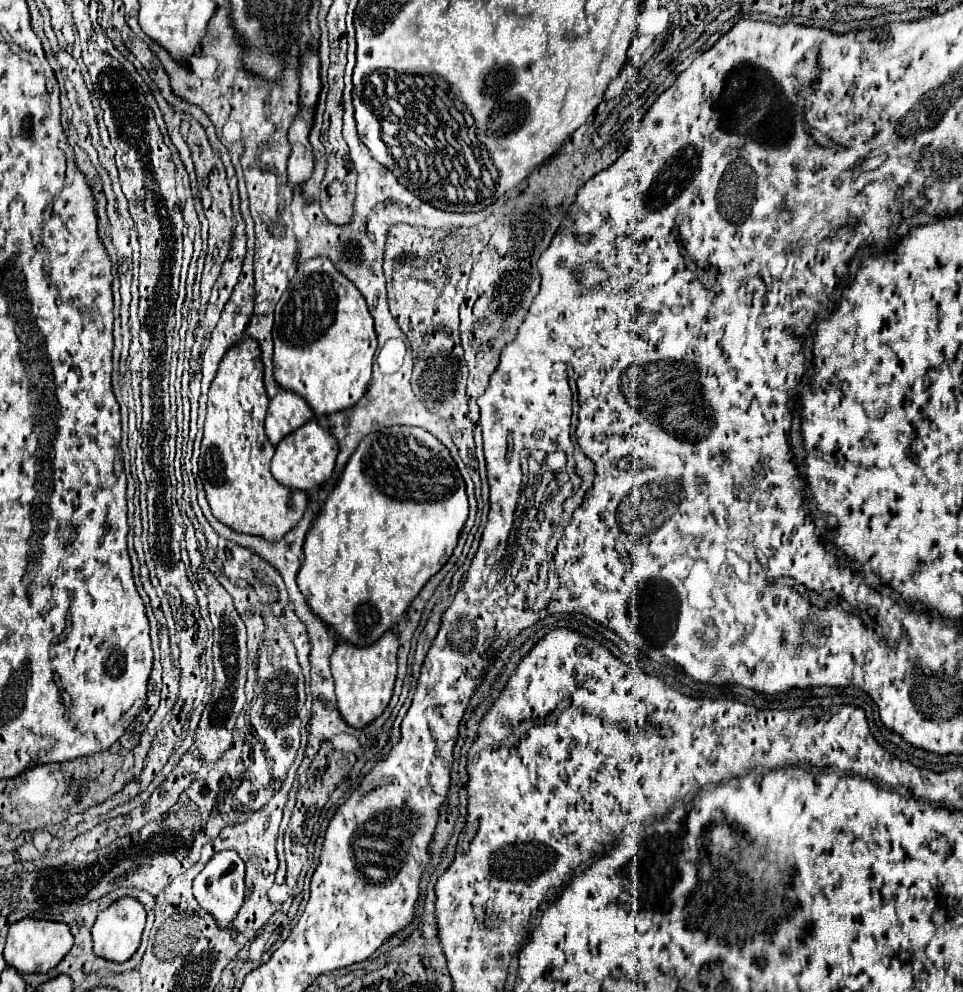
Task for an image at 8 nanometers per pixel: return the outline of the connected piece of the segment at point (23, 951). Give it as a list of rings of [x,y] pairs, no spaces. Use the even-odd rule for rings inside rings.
[[[25,918],[25,920],[15,922],[9,928],[3,956],[7,964],[15,968],[19,974],[47,974],[67,956],[71,948],[73,948],[73,934],[69,932],[67,924]]]

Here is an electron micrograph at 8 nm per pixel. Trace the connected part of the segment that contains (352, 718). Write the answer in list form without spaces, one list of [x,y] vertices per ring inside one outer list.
[[[393,632],[383,634],[383,638],[379,638],[379,642],[371,646],[353,646],[349,642],[337,644],[331,656],[331,672],[335,680],[339,712],[349,726],[367,726],[369,722],[379,718],[387,708],[397,676],[397,648],[399,640]]]

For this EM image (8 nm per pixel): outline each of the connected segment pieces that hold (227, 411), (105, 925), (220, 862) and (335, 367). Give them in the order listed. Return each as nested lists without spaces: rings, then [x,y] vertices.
[[[243,338],[223,356],[215,380],[209,388],[205,434],[199,456],[199,478],[203,482],[209,506],[223,524],[235,532],[281,540],[303,516],[307,492],[281,486],[271,470],[273,444],[265,436],[265,414],[269,398],[263,386],[261,348],[255,338]]]
[[[123,896],[97,916],[97,922],[95,922],[93,930],[91,930],[91,934],[93,934],[93,950],[95,950],[97,956],[101,956],[105,960],[127,962],[141,944],[143,928],[145,928],[145,908],[143,908],[143,904],[139,900],[135,900],[135,898]]]
[[[223,850],[215,854],[201,870],[201,874],[193,880],[193,894],[199,906],[207,910],[219,922],[219,926],[227,926],[235,918],[239,906],[243,904],[243,896],[245,896],[243,880],[245,880],[245,862],[233,850]]]
[[[315,258],[301,266],[301,270],[297,270],[295,278],[291,280],[289,288],[283,292],[283,298],[275,308],[273,342],[273,376],[277,384],[305,398],[315,416],[327,416],[351,408],[367,390],[367,384],[371,380],[371,362],[377,350],[373,318],[361,292],[335,270],[329,258]]]

